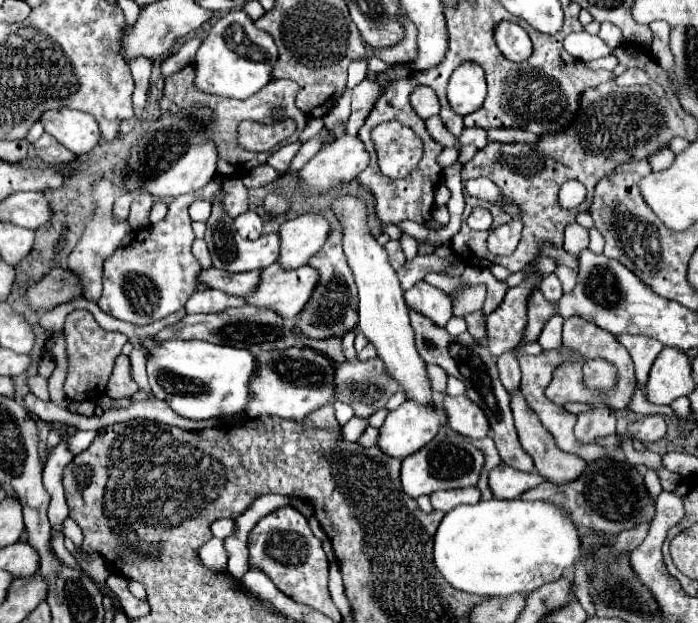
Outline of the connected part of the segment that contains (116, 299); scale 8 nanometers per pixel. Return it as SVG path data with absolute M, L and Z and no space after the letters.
M211 180L201 191L175 197L163 221L143 231L145 235L141 235L139 241L131 239L131 243L119 247L105 259L103 295L97 301L105 313L133 325L147 325L185 305L197 287L197 273L201 271L201 265L191 253L195 233L191 229L187 207L197 198L210 197L218 191L219 185Z

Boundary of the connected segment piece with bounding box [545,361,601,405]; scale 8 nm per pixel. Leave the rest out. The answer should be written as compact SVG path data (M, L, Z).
M565 363L555 369L553 381L545 389L545 395L555 403L555 405L565 405L569 401L579 401L579 403L589 403L589 401L599 401L595 393L587 391L583 385L583 373L581 373L581 363Z

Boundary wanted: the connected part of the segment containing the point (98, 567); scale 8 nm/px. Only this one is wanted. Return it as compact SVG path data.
M89 553L87 559L81 559L81 557L79 557L77 561L83 565L83 569L85 569L97 583L105 583L105 579L109 577L109 571L107 571L107 567L105 567L105 561L101 561L99 555Z

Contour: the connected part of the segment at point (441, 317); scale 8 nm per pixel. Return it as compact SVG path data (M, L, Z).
M419 281L409 291L405 291L405 303L409 309L429 317L435 325L441 327L445 327L447 321L453 317L451 299L425 281Z

